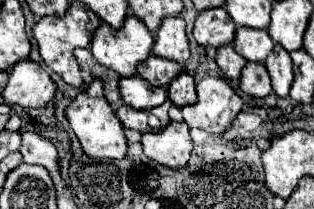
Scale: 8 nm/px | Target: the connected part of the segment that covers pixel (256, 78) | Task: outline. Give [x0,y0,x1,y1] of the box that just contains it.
[239,62,271,98]

